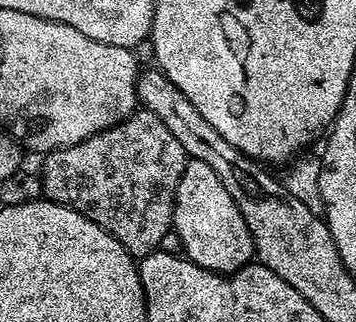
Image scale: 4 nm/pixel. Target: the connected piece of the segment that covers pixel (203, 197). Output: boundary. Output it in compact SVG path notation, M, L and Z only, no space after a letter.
M186 159L175 194L172 231L179 238L185 259L212 272L237 272L255 256L253 239L239 206L235 206L235 198L227 194L227 186L223 186L219 174L207 162Z

